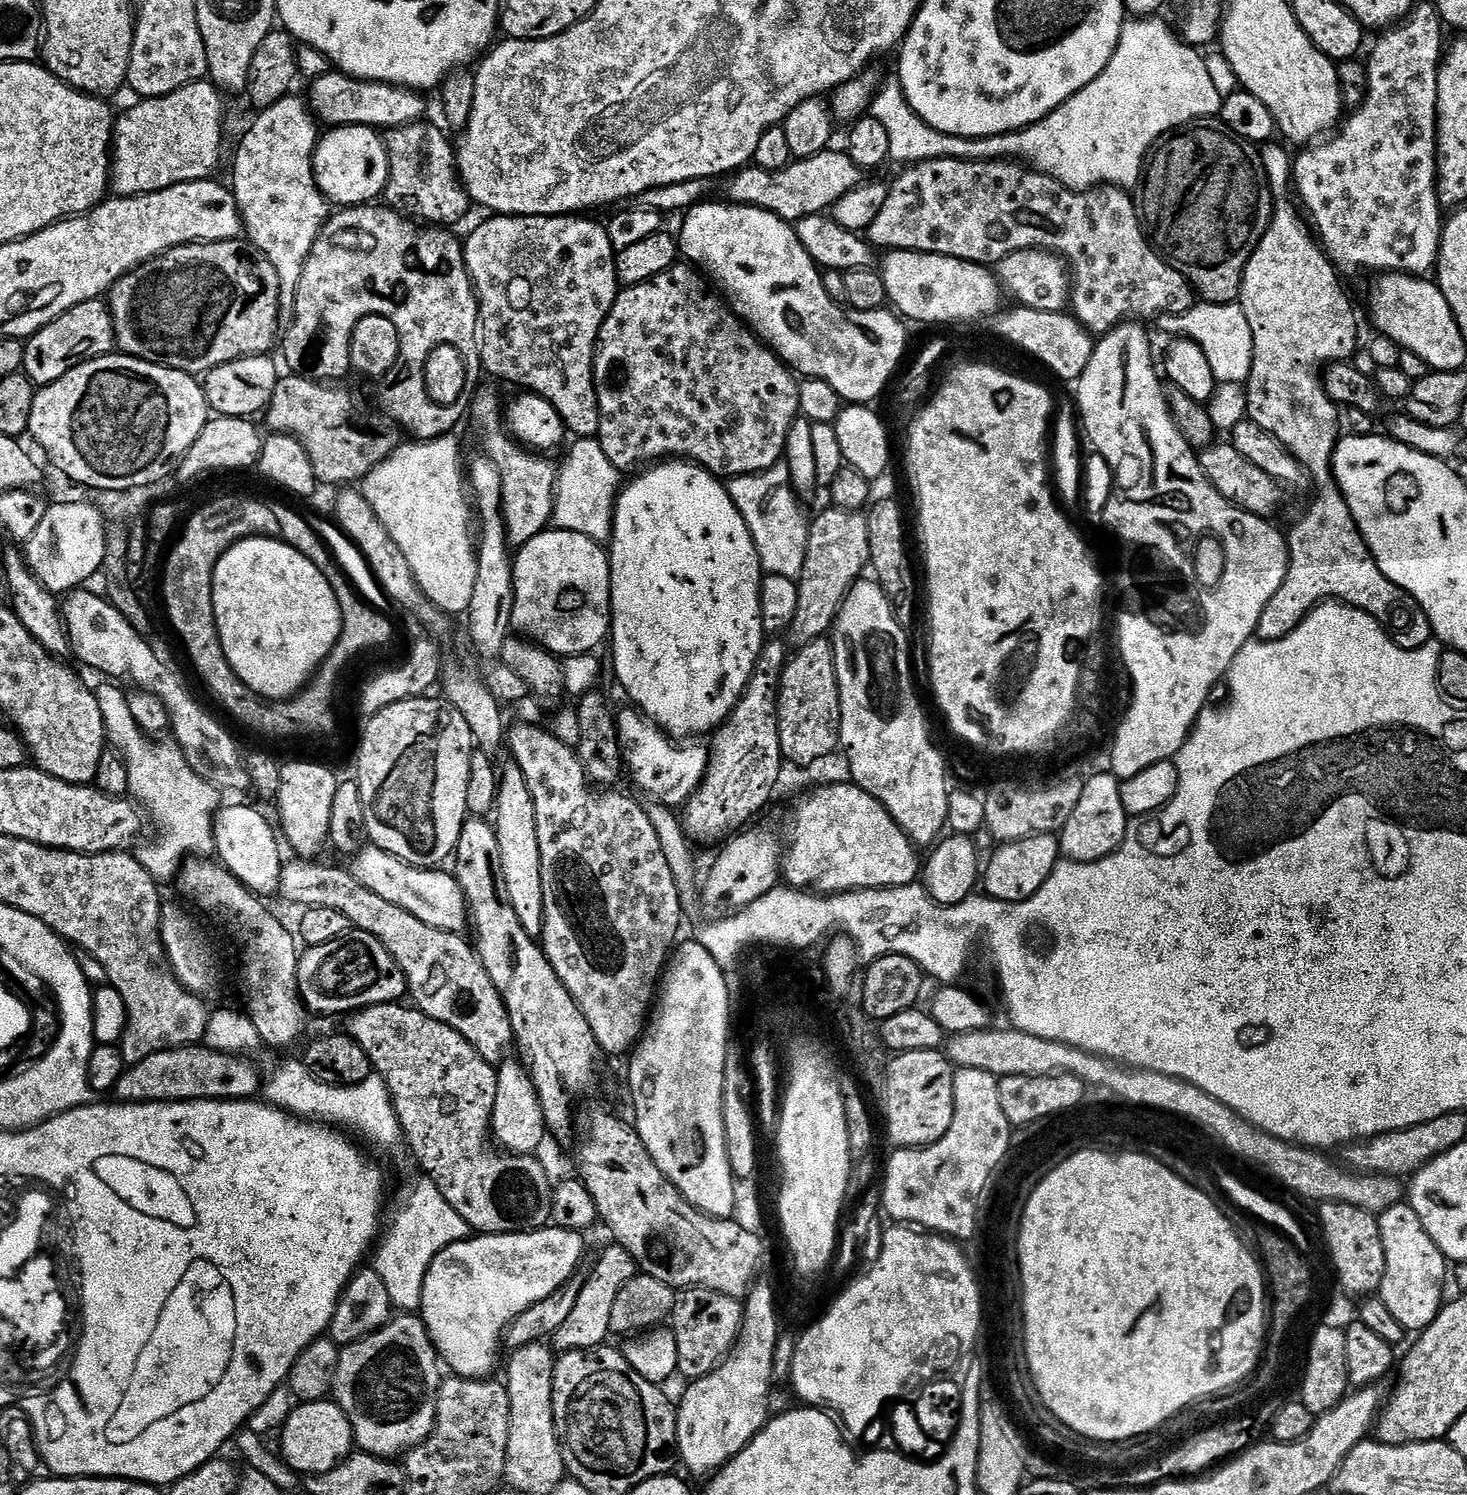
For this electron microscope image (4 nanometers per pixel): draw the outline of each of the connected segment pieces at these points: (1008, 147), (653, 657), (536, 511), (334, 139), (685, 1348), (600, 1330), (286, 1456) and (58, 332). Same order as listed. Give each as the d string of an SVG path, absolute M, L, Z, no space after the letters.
M1163 15L1128 18L1120 32L1120 41L1110 62L1094 78L1094 82L1078 90L1062 106L1058 106L1046 118L1029 128L1016 132L1003 132L997 136L951 136L934 130L910 107L904 98L899 79L892 78L879 85L872 97L870 115L882 122L889 139L888 160L897 160L900 166L921 164L927 160L998 160L1007 158L1054 178L1062 186L1075 192L1086 192L1090 188L1111 186L1132 190L1142 180L1146 168L1146 157L1154 145L1168 133L1175 132L1183 124L1204 122L1213 116L1219 117L1222 97L1214 86L1207 70L1207 62L1201 49L1185 44L1174 33L1174 28L1163 20Z
M672 458L667 462L657 463L649 472L636 476L625 483L616 499L615 516L613 518L612 536L610 539L610 563L612 565L612 627L610 629L610 645L612 644L612 664L616 667L616 676L629 696L631 703L643 712L649 720L673 738L700 738L703 732L715 733L716 729L728 719L734 710L738 698L742 698L742 690L746 682L750 682L750 674L754 674L754 666L758 662L758 654L764 649L766 633L763 628L762 610L760 609L760 583L762 569L760 559L754 546L754 538L750 538L750 530L734 502L730 498L727 487L711 472L706 471L695 462L685 462L680 458Z
M504 430L486 433L482 452L494 462L502 478L504 520L508 523L509 545L523 546L553 523L557 465L552 465L547 455L525 450Z
M342 126L341 128L329 127L328 132L319 137L316 149L312 155L312 169L318 190L328 200L329 205L340 208L355 208L357 206L368 206L379 201L384 195L384 188L388 184L390 174L390 162L388 151L384 145L384 136L375 128L358 126Z
M689 1288L687 1290L681 1291L679 1295L675 1297L673 1302L673 1310L670 1317L670 1331L674 1334L676 1339L676 1345L678 1346L678 1366L676 1367L677 1373L682 1377L685 1376L685 1381L691 1382L694 1380L701 1380L706 1374L710 1374L716 1369L719 1364L724 1362L724 1357L731 1352L733 1346L736 1344L736 1339L740 1336L740 1326L744 1323L744 1310L741 1301L733 1300L730 1296L723 1296L717 1292L711 1292L705 1288Z
M613 1246L601 1251L600 1261L592 1268L592 1273L587 1273L582 1290L578 1294L578 1302L574 1302L574 1310L566 1317L566 1322L558 1326L558 1330L550 1337L550 1344L557 1353L585 1352L591 1348L601 1347L604 1340L610 1336L611 1306L618 1296L620 1288L626 1286L634 1275L637 1262L624 1248Z
M331 1399L297 1403L283 1428L279 1429L279 1436L279 1455L301 1477L326 1474L326 1470L334 1470L334 1466L341 1464L354 1451L350 1422Z
M100 298L87 300L70 310L66 310L66 314L54 318L54 322L42 326L32 336L27 337L24 344L24 367L22 371L37 386L52 384L58 378L62 378L62 374L74 370L74 366L82 366L94 358L109 355L115 348L116 331L114 330L114 322L112 321L111 307Z

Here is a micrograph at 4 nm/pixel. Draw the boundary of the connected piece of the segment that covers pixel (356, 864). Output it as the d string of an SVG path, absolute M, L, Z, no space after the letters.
M365 846L351 857L350 871L362 886L374 890L382 898L386 898L395 905L400 905L410 914L428 926L434 926L447 932L465 931L470 920L468 899L464 896L462 886L457 882L451 871L429 870L416 868L413 864L402 862L391 856L386 850L375 846Z

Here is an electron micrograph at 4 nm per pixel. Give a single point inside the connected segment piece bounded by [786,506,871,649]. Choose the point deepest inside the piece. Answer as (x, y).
(838, 549)

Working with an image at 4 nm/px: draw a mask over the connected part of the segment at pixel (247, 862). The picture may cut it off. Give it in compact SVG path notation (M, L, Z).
M228 803L216 813L213 826L216 839L215 855L251 892L264 898L268 898L271 892L275 893L279 889L280 875L286 863L285 857L280 857L281 837L274 824L273 828L271 822L258 809L251 808L248 804Z

